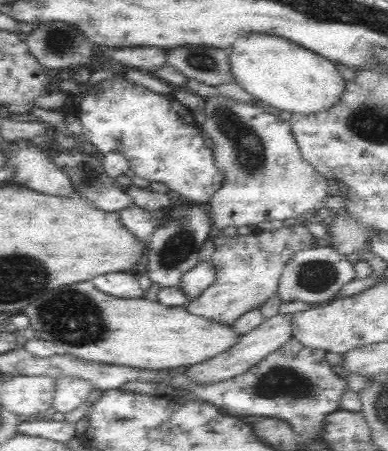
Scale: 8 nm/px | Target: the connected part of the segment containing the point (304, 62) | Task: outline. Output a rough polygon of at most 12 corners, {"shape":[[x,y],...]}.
{"shape":[[277,35],[237,37],[232,81],[289,115],[330,109],[335,64]]}

